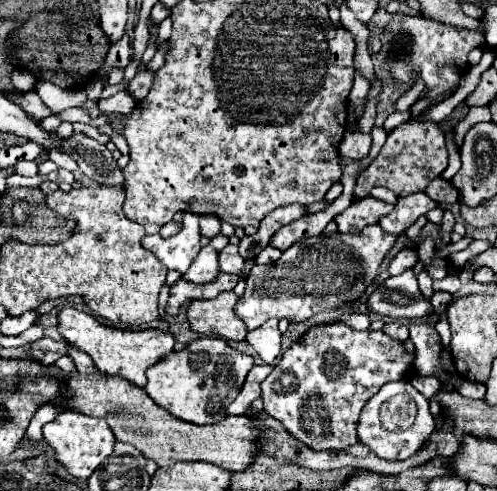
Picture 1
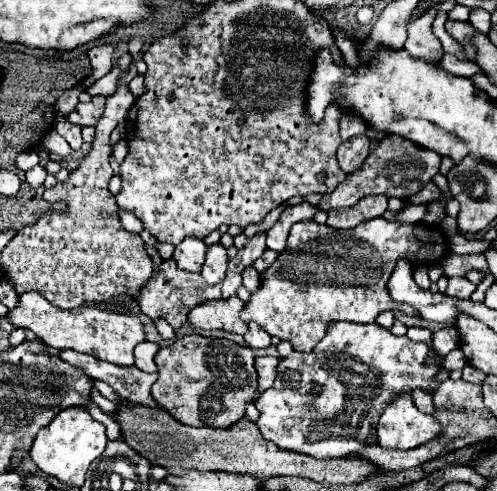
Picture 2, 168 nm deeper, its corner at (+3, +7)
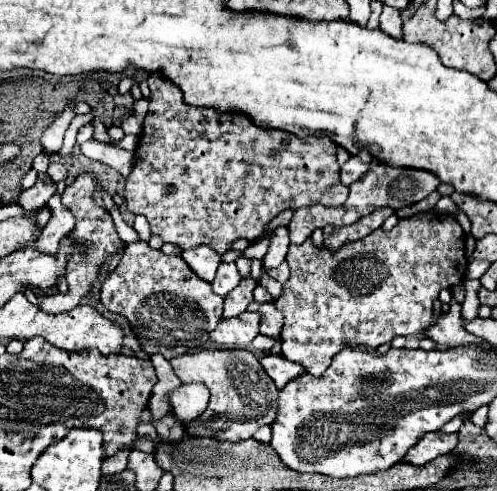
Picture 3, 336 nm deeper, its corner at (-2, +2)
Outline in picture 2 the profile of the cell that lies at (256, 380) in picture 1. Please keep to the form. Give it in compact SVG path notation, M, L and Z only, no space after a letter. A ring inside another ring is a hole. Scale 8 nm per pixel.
M260 356L260 358L256 358L260 392L264 392L266 388L270 388L272 382L276 380L276 366L278 364L280 364L280 358L278 356Z

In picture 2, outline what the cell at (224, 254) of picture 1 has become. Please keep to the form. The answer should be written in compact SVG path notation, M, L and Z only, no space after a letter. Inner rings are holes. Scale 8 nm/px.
M248 268L248 272L244 272L244 286L250 294L260 288L260 274L254 268Z

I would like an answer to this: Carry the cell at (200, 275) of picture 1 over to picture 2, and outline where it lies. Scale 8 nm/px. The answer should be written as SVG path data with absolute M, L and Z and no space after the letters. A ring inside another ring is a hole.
M222 244L210 246L208 254L206 254L206 262L202 268L202 278L208 284L218 284L224 280L226 276L226 266L228 266L228 256L226 256L226 248Z

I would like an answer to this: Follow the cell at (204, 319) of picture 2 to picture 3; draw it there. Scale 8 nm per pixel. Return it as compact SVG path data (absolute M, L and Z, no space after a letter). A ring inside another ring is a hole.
M245 311L233 319L221 319L217 329L209 333L209 339L215 343L227 343L227 345L247 345L259 335L259 313Z

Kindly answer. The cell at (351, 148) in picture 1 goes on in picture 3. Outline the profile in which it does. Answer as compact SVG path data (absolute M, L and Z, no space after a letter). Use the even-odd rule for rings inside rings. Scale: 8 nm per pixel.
M361 151L357 155L353 155L343 167L341 167L341 183L343 185L351 185L355 181L359 181L367 171L369 171L369 165L371 165L371 155L367 151Z

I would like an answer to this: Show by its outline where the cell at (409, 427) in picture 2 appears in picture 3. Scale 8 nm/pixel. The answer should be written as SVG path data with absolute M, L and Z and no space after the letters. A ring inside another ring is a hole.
M427 433L425 437L421 437L421 441L417 441L417 445L413 445L413 449L409 449L409 453L405 455L407 463L413 465L425 465L427 461L433 461L439 455L451 453L457 445L457 433Z

